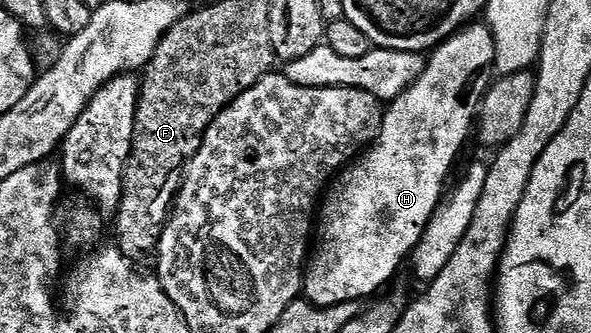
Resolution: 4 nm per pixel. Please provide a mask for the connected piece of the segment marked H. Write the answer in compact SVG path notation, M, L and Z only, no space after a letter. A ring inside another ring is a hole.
M472 21L430 51L421 76L401 96L391 99L375 141L330 183L322 199L317 214L317 245L303 280L306 301L314 306L332 306L370 299L398 272L399 265L410 259L441 205L443 185L451 174L455 157L462 152L467 137L472 137L481 95L492 81L494 64L495 41L490 26Z

